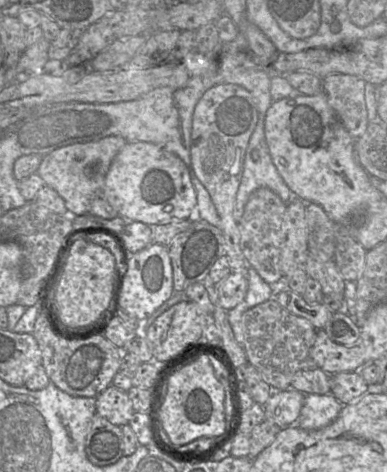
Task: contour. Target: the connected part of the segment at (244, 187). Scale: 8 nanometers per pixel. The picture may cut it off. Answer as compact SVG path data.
M258 113L257 124L246 149L242 176L233 209L233 218L238 223L238 229L244 207L250 196L257 189L264 187L271 189L286 203L299 199L287 187L272 162L265 139L263 120Z

